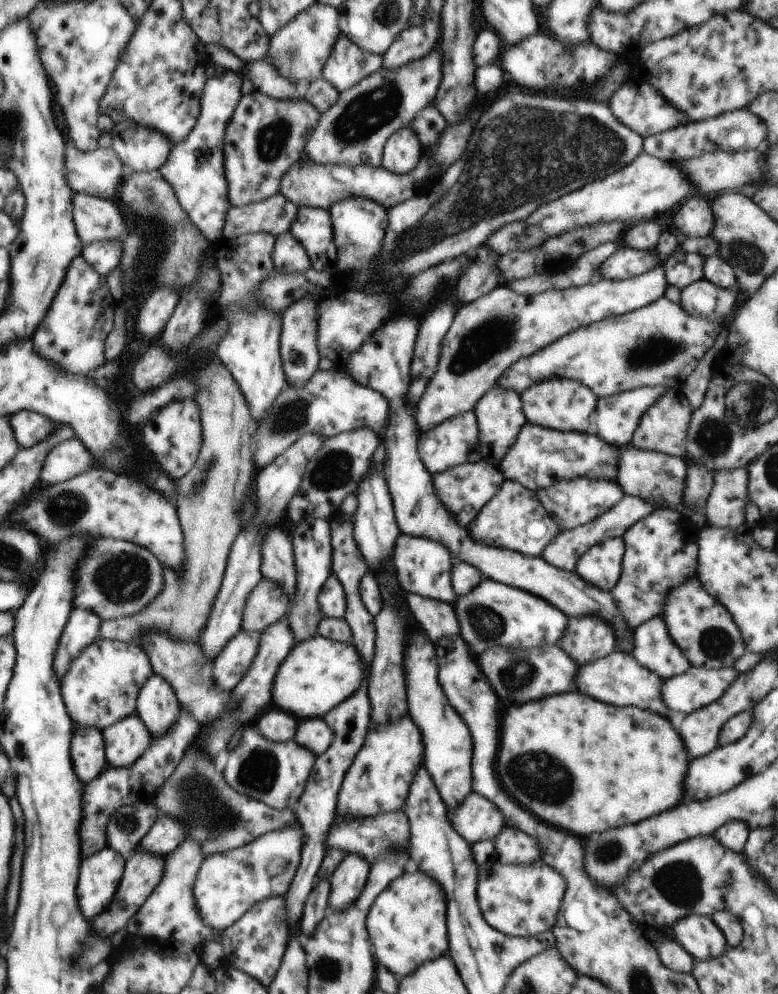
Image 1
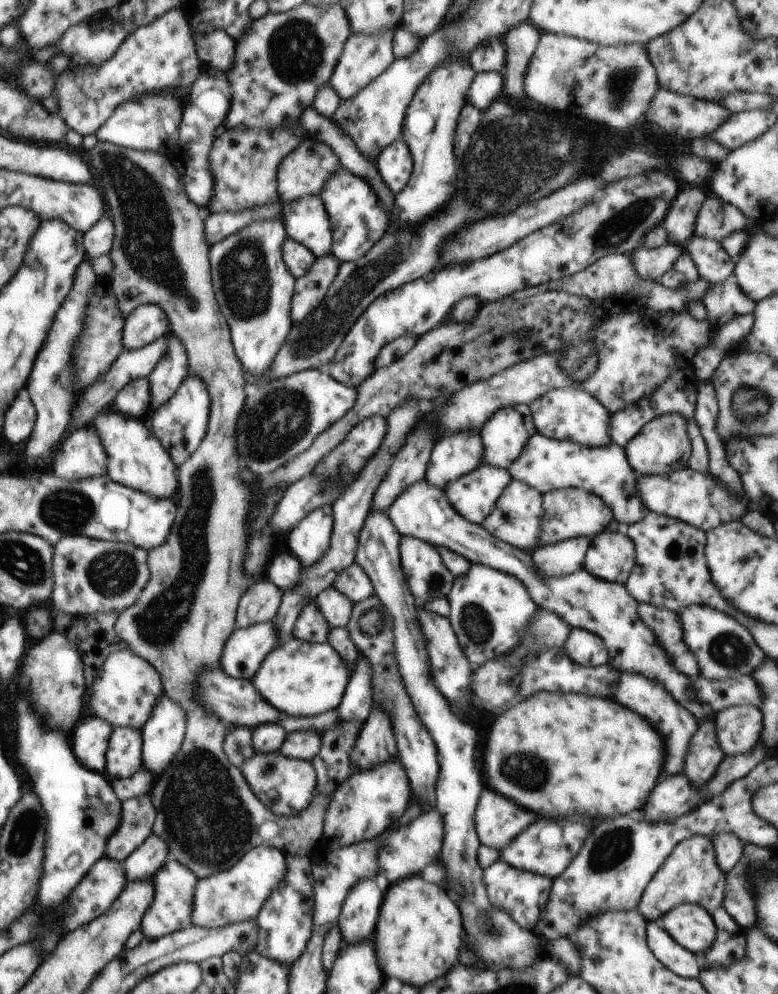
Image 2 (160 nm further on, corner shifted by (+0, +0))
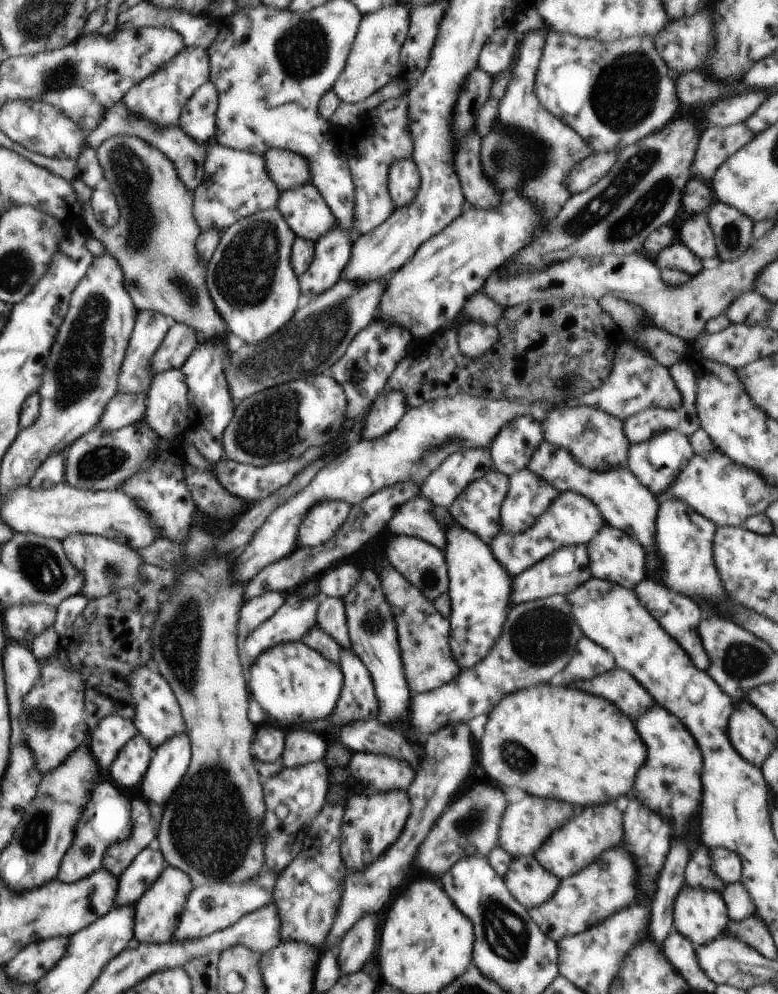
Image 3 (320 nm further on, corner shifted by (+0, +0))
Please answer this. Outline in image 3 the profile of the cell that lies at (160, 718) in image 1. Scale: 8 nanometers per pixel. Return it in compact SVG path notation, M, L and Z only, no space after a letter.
M186 734L168 739L154 749L150 766L143 776L142 796L158 816L181 784L191 761L191 744Z

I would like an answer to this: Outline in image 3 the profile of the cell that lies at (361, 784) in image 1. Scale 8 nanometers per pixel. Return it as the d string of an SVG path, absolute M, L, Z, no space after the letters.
M390 792L390 794L378 794L364 800L364 796L350 796L350 804L346 804L346 824L342 824L342 839L340 841L342 860L350 872L362 872L368 868L376 858L380 858L402 834L404 824L408 820L412 806L404 792Z

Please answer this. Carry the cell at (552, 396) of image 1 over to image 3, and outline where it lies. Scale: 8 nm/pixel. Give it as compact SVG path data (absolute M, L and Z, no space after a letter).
M550 406L545 420L540 423L545 440L555 447L567 450L583 467L604 473L609 470L627 468L629 448L632 444L623 429L623 421L607 412L584 406Z

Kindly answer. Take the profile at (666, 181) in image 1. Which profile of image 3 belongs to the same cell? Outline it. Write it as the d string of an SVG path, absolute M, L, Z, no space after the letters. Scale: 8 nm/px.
M514 198L512 204L504 202L498 210L492 212L472 208L464 210L462 216L458 216L438 236L422 244L422 248L418 248L406 266L388 278L384 296L378 304L380 318L386 324L406 328L413 341L430 336L432 332L454 322L468 296L478 292L492 270L514 256L532 238L538 222L540 216L536 208L524 198Z

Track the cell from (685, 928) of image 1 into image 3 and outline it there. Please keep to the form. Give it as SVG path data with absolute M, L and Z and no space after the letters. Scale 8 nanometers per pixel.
M684 885L675 896L673 902L674 931L678 931L684 938L692 940L696 944L696 948L722 936L729 922L723 896L712 889Z

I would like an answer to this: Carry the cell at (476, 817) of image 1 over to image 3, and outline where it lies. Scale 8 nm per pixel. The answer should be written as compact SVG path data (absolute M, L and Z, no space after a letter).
M527 794L519 802L509 803L506 812L503 812L499 828L499 846L513 858L533 856L554 831L563 827L574 816L572 804Z

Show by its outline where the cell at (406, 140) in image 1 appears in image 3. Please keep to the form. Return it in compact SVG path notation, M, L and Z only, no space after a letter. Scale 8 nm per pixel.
M402 160L389 168L390 196L396 208L410 204L420 188L420 172L412 160Z

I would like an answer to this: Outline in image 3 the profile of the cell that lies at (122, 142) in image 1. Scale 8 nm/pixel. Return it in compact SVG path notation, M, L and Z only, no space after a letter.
M200 46L184 47L175 54L163 67L155 70L141 83L135 84L122 98L125 105L142 118L150 119L152 122L166 125L176 125L182 108L194 91L208 80L210 76L208 66L208 54Z

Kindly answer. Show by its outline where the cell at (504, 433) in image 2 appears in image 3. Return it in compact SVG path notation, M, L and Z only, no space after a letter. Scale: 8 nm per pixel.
M529 416L507 424L488 447L494 469L510 476L528 467L534 451L546 441L544 433L541 424Z

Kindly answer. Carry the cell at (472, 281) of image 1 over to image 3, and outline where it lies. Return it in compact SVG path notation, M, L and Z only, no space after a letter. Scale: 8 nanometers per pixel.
M464 324L457 337L461 351L471 359L480 359L498 342L499 330L484 324Z

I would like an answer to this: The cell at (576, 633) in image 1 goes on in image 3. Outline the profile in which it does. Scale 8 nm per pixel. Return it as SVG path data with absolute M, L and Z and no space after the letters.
M583 636L577 644L576 654L563 670L564 682L584 682L592 680L616 667L611 652Z

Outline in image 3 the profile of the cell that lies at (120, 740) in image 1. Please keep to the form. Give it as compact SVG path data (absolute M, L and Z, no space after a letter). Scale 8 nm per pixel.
M138 733L122 747L116 760L109 766L112 783L123 791L140 784L150 766L153 753L151 744Z

